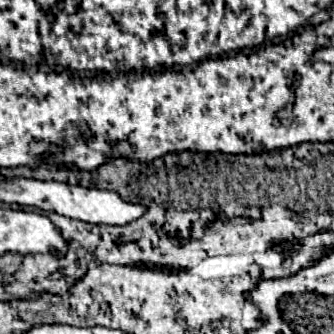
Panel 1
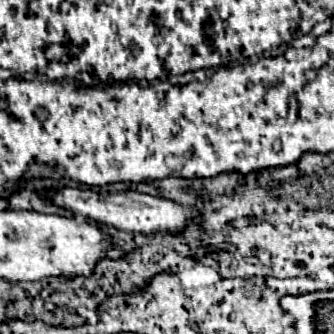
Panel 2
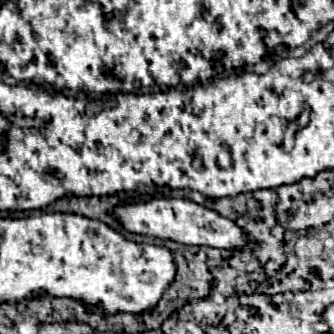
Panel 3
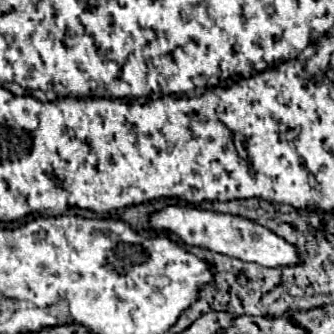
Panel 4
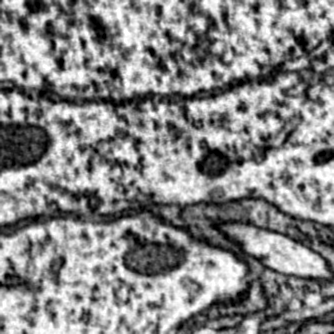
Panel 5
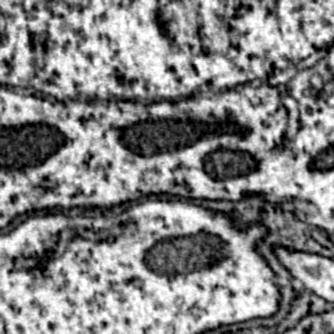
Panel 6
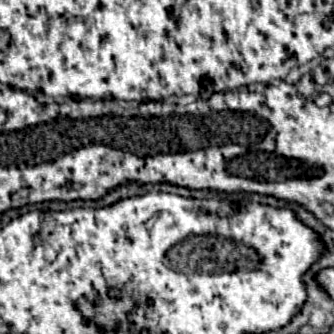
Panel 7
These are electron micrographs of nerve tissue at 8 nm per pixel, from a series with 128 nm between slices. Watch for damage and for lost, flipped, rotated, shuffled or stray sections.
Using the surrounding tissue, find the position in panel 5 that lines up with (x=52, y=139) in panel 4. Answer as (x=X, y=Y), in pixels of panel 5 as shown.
(x=52, y=139)

